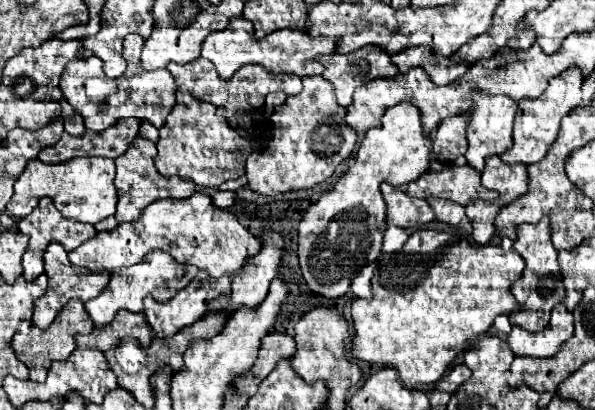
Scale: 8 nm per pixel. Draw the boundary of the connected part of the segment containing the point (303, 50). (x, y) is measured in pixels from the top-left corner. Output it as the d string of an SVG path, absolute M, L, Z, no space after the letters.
M243 16L231 19L225 29L208 35L206 41L202 43L202 57L214 63L222 79L228 79L230 75L234 75L236 69L240 69L246 63L258 63L272 73L296 73L300 77L322 75L324 65L318 61L318 57L332 53L336 53L336 39L312 37L306 31L284 29L284 31L274 31L264 39L256 39L256 35L252 35L252 23L248 23L248 19L244 19Z

